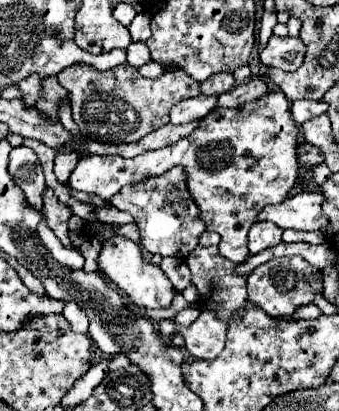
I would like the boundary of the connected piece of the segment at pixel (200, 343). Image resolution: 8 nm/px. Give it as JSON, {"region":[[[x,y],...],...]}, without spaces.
{"region":[[[199,313],[189,327],[177,327],[173,319],[161,319],[157,323],[159,333],[179,333],[185,339],[185,349],[197,359],[215,359],[225,347],[227,325],[217,321],[215,313]]]}

